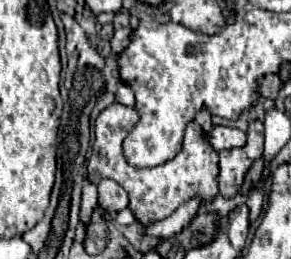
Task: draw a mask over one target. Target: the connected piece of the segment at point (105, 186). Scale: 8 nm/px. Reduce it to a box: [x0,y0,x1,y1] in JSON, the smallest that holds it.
[98,179,128,213]

